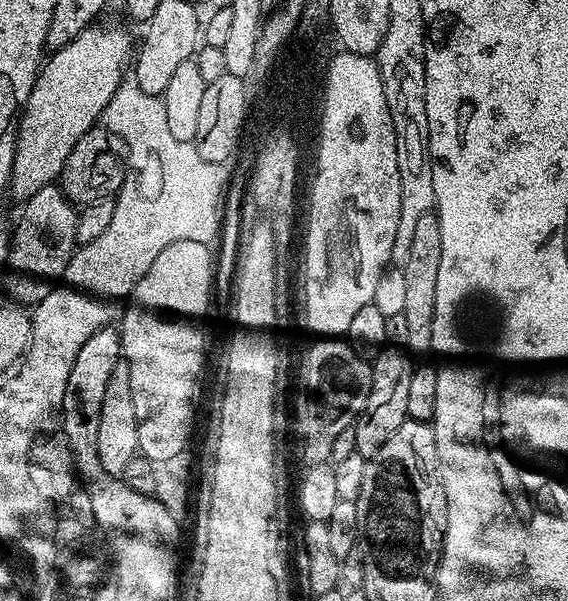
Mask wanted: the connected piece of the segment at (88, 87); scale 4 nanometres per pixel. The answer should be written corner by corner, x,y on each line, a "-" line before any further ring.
116,24
100,27
82,30
78,38
55,49
37,72
16,130
14,166
8,183
13,201
29,200
38,190
59,181
70,150
74,150
82,134
101,123
110,98
114,98
114,90
126,79
124,71
127,68
129,71
134,60
134,36
132,40
131,34

